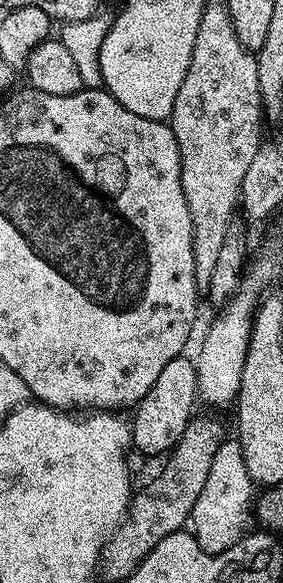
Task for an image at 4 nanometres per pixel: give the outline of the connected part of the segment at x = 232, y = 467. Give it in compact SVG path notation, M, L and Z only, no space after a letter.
M227 440L220 444L216 460L212 460L212 468L208 470L208 480L204 480L200 500L196 500L194 505L192 533L197 538L200 548L204 548L210 554L223 554L246 537L255 517L255 501L256 483L244 462L242 443Z

